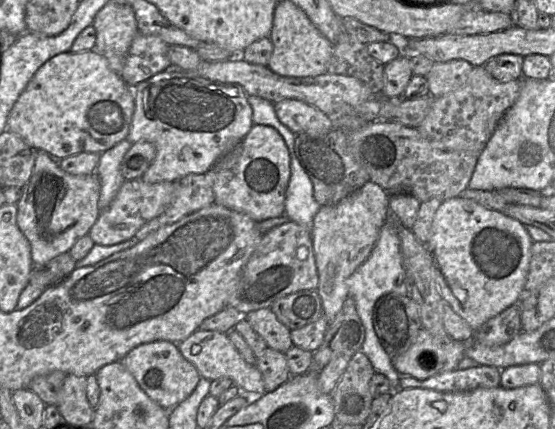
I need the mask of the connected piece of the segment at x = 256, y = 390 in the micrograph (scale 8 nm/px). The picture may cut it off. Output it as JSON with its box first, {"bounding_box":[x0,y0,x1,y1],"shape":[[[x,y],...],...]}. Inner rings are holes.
{"bounding_box":[174,330,264,398],"shape":[[[196,330],[187,339],[174,343],[183,357],[210,381],[218,378],[230,378],[233,385],[250,398],[260,398],[264,393],[262,374],[255,365],[248,364],[231,343],[227,333],[209,330]]]}

